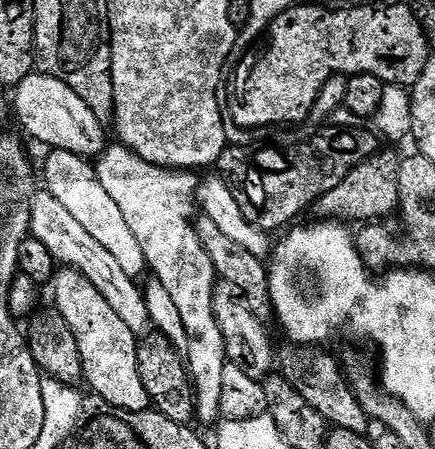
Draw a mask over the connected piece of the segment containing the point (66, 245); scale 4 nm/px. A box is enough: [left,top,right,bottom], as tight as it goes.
[32,193,153,336]

